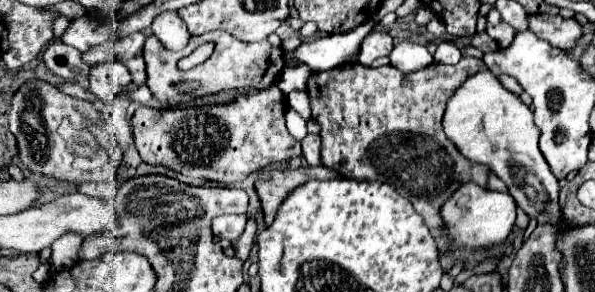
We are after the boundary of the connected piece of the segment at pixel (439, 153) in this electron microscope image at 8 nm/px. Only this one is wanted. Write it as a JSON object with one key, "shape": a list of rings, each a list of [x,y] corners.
{"shape":[[[462,57],[456,65],[432,63],[426,69],[408,75],[400,73],[392,65],[374,69],[362,63],[344,63],[328,71],[312,73],[306,89],[310,97],[312,119],[320,125],[322,165],[326,165],[328,169],[336,169],[342,177],[392,185],[402,197],[406,197],[414,205],[416,213],[422,215],[424,223],[432,231],[440,231],[440,217],[436,217],[436,209],[440,209],[440,205],[448,199],[448,193],[452,193],[452,189],[458,189],[464,181],[476,181],[478,185],[486,185],[488,167],[468,161],[442,131],[446,101],[468,77],[480,71],[486,71],[482,59]]]}

